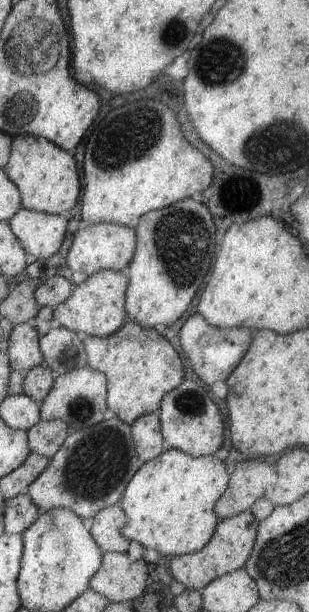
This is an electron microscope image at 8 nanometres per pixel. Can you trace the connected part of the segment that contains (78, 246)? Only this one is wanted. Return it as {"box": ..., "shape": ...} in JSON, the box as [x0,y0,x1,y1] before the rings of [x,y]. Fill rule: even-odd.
{"box":[66,222,136,276],"shape":[[[102,222],[86,225],[75,232],[66,254],[68,268],[72,272],[83,272],[85,276],[98,270],[125,271],[135,250],[136,234],[134,229],[117,223]]]}

